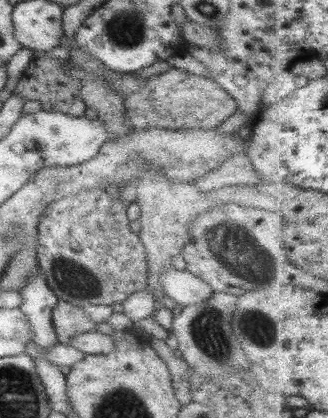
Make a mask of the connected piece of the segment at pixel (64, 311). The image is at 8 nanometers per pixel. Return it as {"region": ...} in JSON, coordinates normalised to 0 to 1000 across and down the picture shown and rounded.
{"region":[[[186,718],[159,739],[155,763],[177,823],[207,823],[226,799],[293,789],[296,780],[259,758],[250,739]]]}

